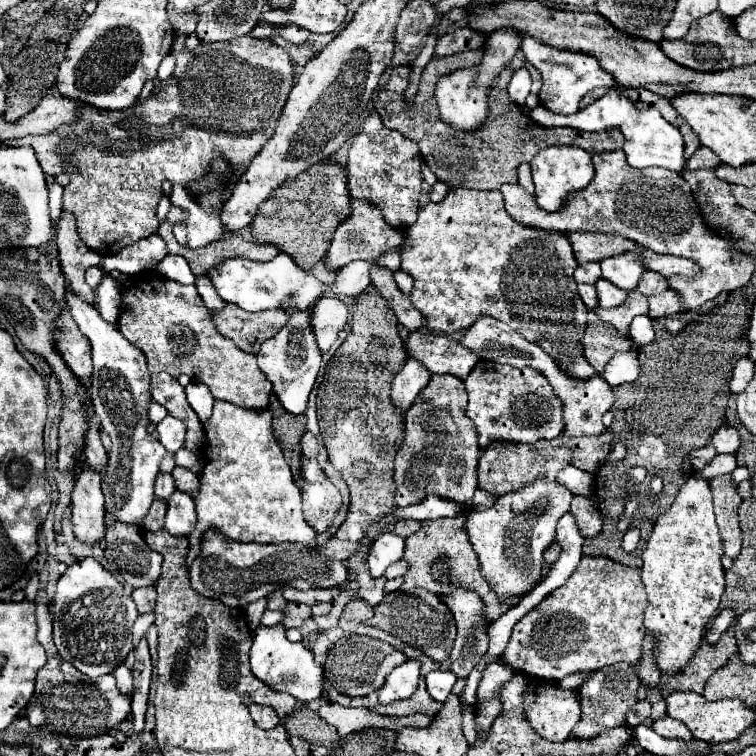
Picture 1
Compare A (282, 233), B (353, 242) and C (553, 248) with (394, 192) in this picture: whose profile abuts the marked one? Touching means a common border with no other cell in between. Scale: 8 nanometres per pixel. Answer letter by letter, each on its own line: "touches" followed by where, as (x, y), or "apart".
A: touches (347, 183)
B: touches (380, 211)
C: touches (415, 221)

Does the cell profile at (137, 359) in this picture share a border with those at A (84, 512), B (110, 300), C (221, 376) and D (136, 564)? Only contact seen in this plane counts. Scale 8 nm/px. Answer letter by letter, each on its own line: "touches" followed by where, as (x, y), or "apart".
A: touches (102, 495)
B: touches (102, 317)
C: touches (135, 346)
D: touches (127, 523)

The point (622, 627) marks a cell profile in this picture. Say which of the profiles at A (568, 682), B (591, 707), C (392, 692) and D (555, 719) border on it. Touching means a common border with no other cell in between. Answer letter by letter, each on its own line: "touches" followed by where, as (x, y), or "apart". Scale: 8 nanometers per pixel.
A: touches (569, 674)
B: touches (612, 664)
C: apart
D: touches (544, 679)

